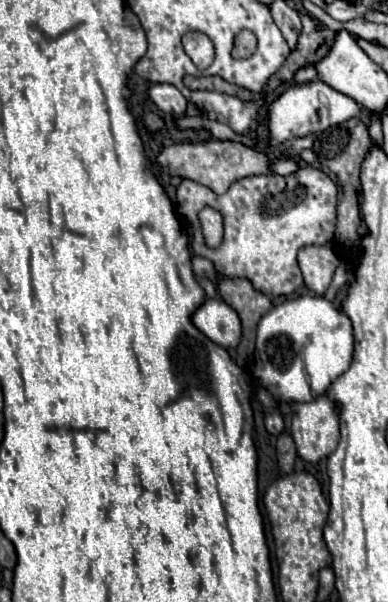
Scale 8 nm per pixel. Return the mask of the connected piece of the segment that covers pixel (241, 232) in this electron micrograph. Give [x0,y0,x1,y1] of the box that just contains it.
[176,164,338,298]

